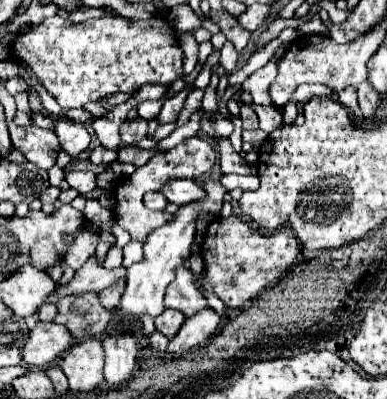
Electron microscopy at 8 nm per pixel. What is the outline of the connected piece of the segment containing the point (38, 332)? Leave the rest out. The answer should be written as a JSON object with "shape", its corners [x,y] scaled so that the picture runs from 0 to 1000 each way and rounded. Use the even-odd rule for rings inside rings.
{"shape":[[[96,810],[59,870],[59,900],[101,925],[132,920],[173,875],[194,865],[189,840],[152,810]]]}

